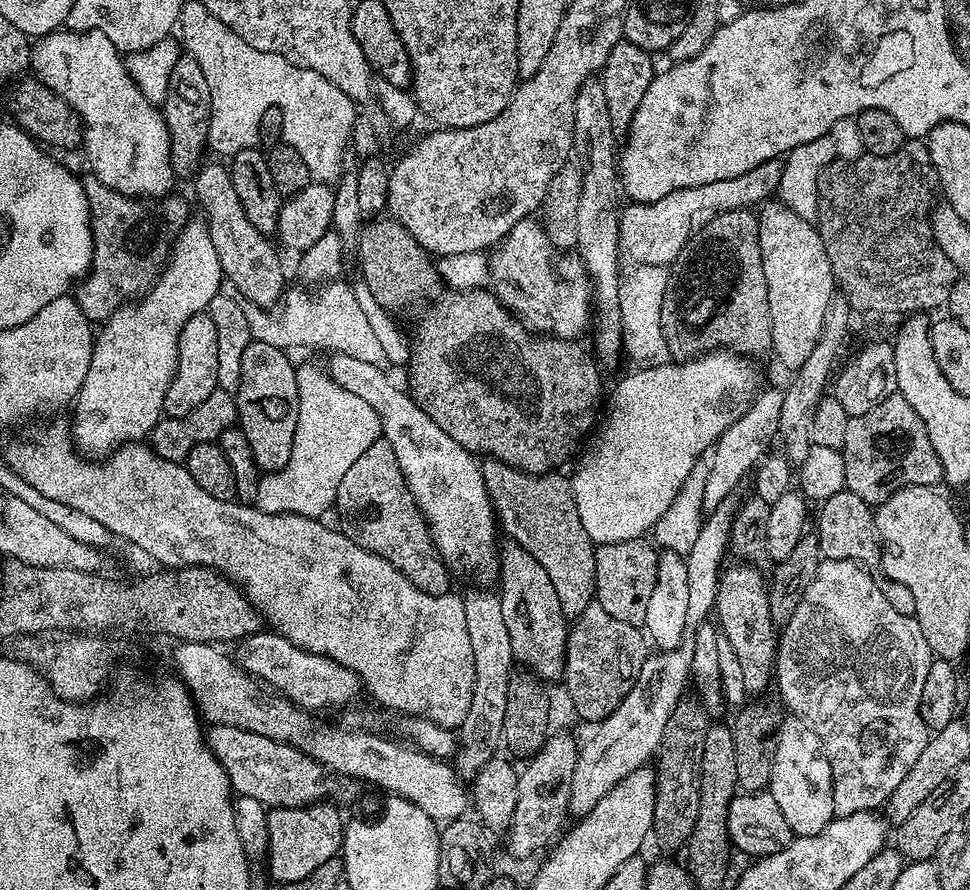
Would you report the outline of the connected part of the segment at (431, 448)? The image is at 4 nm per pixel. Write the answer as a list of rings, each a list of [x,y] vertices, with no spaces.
[[[332,352],[327,358],[329,358],[328,364],[326,363],[328,377],[334,382],[338,382],[338,386],[342,386],[344,390],[350,390],[350,394],[358,394],[358,398],[362,398],[367,404],[374,406],[374,412],[378,414],[378,418],[380,419],[382,438],[386,442],[390,442],[390,450],[394,450],[394,458],[398,458],[398,466],[402,470],[410,494],[414,498],[418,510],[424,515],[424,521],[428,523],[428,529],[432,535],[432,544],[440,551],[440,556],[444,559],[444,562],[448,565],[449,569],[451,569],[453,573],[472,572],[475,568],[486,567],[491,560],[493,563],[498,556],[498,539],[496,540],[496,532],[498,533],[498,519],[496,517],[496,510],[492,505],[490,494],[482,482],[482,474],[480,473],[480,464],[478,463],[477,457],[473,455],[473,453],[467,452],[462,446],[458,446],[458,442],[454,442],[454,438],[450,438],[450,434],[446,434],[446,430],[442,430],[442,426],[438,426],[438,422],[434,422],[430,418],[430,414],[426,414],[426,410],[422,410],[416,405],[416,401],[412,399],[411,395],[409,395],[403,387],[400,389],[399,386],[387,376],[388,372],[385,371],[385,369],[379,368],[378,366],[372,366],[367,362],[362,362],[361,359],[352,358],[349,354]]]

